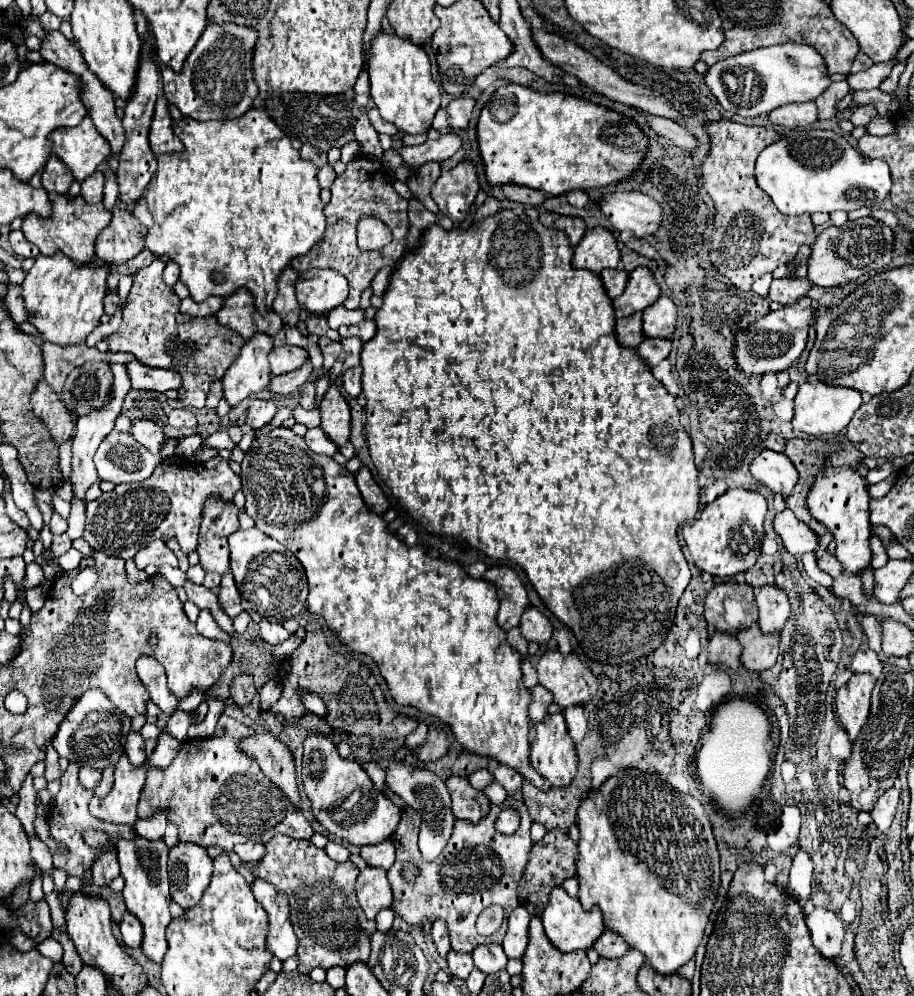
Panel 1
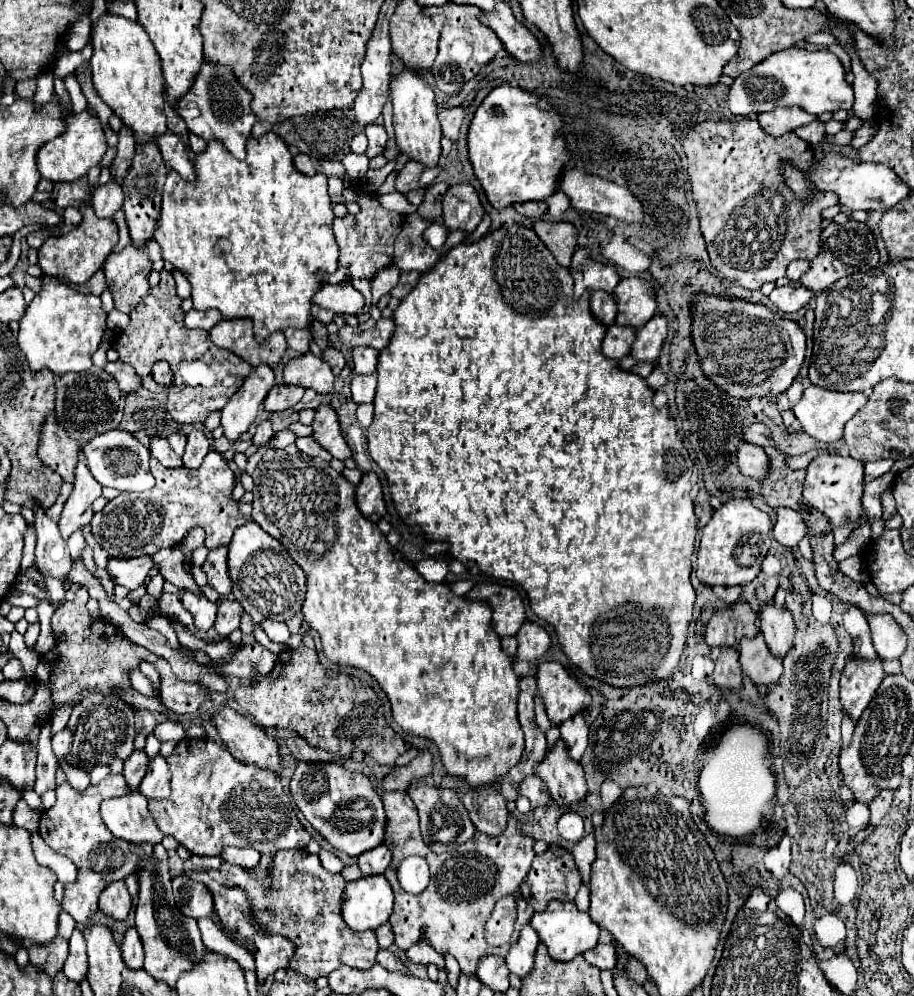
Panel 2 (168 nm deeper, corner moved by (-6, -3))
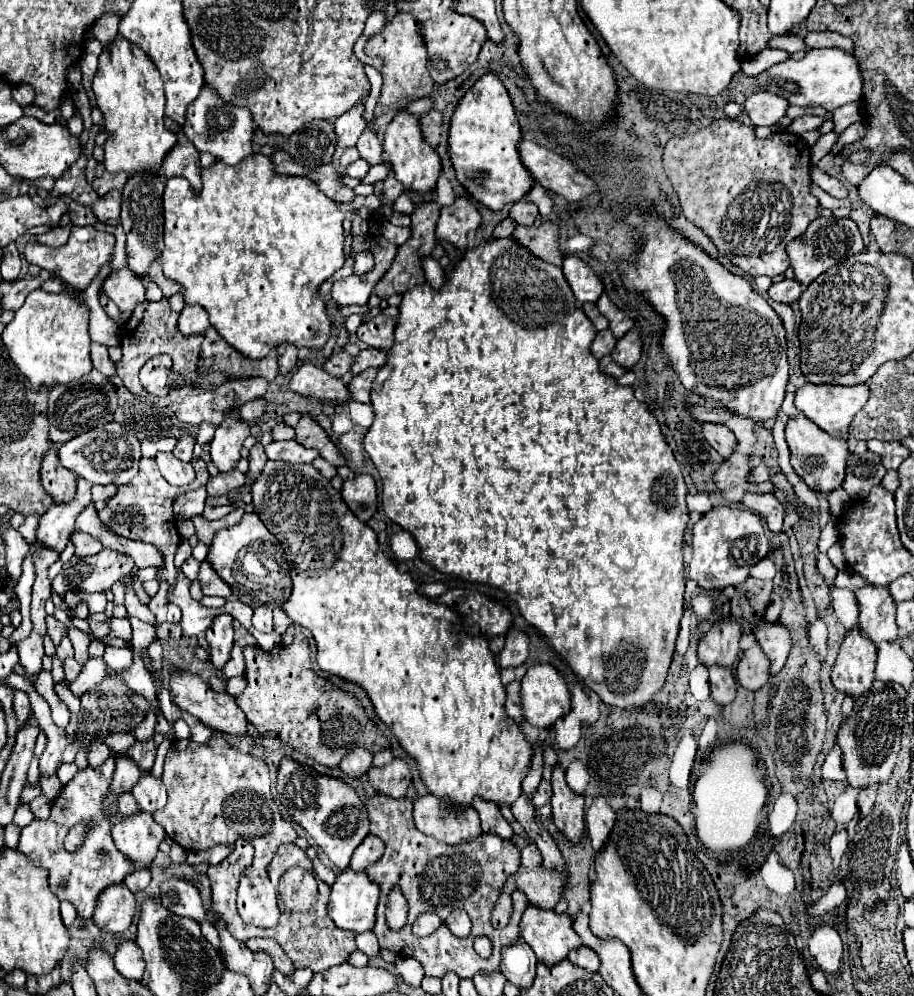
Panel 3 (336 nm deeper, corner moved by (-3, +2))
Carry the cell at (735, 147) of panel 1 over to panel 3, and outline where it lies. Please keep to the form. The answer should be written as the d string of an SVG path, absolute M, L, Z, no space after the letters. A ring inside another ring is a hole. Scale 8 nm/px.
M721 118L721 120L715 120L713 124L709 124L707 128L701 128L697 130L695 134L687 134L683 138L671 138L671 142L667 142L665 146L665 154L663 154L663 166L665 166L665 172L673 184L673 190L675 194L679 196L679 202L681 202L681 208L683 208L683 214L689 222L693 222L695 226L699 226L711 240L713 244L717 246L719 254L725 256L731 264L739 266L745 274L757 278L761 274L769 274L769 276L775 276L777 270L779 274L783 274L787 268L789 268L789 258L787 258L787 244L793 242L795 238L803 236L803 232L807 230L807 226L819 216L819 200L811 194L811 148L805 144L805 140L797 134L789 134L789 132L775 132L767 138L757 138L755 134L755 128L753 126L747 126L743 124L741 120L733 120L733 118ZM739 202L739 208L741 208L741 222L731 222L729 220L729 214L727 214L727 206Z

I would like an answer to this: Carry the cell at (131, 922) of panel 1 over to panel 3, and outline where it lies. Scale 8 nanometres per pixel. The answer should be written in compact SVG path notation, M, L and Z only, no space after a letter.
M123 940L119 946L117 946L117 952L115 952L115 968L129 980L141 980L143 978L143 970L145 970L145 964L143 964L143 954L137 946L135 940Z

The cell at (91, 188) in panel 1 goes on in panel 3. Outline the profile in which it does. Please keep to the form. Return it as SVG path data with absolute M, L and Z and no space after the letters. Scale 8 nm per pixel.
M119 190L107 192L105 196L101 196L101 198L91 206L91 210L95 212L95 216L97 216L101 222L117 220L117 218L119 218L119 210L121 210L121 192L119 192Z

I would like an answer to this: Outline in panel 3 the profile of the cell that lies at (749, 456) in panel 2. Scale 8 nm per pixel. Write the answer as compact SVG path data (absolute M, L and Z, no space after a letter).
M703 424L703 434L707 438L707 442L723 456L723 458L729 458L735 448L737 448L737 440L735 440L735 434L727 428L727 426L721 426L721 424Z

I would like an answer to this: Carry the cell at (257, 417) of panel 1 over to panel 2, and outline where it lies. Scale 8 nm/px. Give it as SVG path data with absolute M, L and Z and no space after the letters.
M262 421L262 423L256 427L256 435L252 437L252 445L260 449L262 445L266 445L266 443L270 441L272 435L274 435L274 431L272 431L270 423L268 423L268 421Z

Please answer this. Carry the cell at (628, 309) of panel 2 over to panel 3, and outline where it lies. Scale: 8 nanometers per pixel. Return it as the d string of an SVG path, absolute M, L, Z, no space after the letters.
M603 294L603 296L597 300L597 306L599 306L601 314L609 320L609 328L611 328L611 332L613 332L617 338L621 338L627 330L631 330L631 328L635 326L635 322L633 322L621 308L617 308L617 306L609 300L607 294Z

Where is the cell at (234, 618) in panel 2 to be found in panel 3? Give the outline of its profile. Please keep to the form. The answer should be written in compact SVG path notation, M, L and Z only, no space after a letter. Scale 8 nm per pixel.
M219 614L213 618L211 626L207 628L207 642L211 650L211 662L217 668L223 668L229 660L231 646L233 646L233 616Z

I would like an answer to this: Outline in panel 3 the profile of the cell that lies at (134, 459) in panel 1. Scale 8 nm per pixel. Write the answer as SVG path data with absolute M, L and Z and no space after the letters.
M109 422L65 442L59 448L59 460L65 468L73 470L77 476L83 476L91 484L129 484L139 474L139 440L121 424Z

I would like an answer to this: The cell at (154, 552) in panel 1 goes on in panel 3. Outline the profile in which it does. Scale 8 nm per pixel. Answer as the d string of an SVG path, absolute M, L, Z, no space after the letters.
M101 550L87 558L73 556L63 564L63 570L55 576L51 588L57 594L65 594L71 588L79 588L81 592L105 592L123 576L133 574L133 568L131 556L115 550Z

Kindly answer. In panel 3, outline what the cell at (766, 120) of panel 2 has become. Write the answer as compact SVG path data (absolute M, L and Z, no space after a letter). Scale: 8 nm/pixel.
M753 92L745 100L745 112L751 118L753 126L775 126L781 118L785 118L789 102L781 96L771 96L769 92Z

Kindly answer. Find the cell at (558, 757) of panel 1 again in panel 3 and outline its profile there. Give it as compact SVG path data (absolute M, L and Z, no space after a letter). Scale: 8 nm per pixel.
M561 764L553 766L553 776L551 776L551 786L553 786L553 818L559 830L573 842L581 840L585 834L585 810L583 810L583 794L573 792L567 782L565 782L565 768Z

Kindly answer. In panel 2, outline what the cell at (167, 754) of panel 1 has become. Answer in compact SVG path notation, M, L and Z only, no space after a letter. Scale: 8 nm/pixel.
M156 757L150 761L146 777L142 779L138 793L146 799L166 799L170 797L170 771L164 757Z

